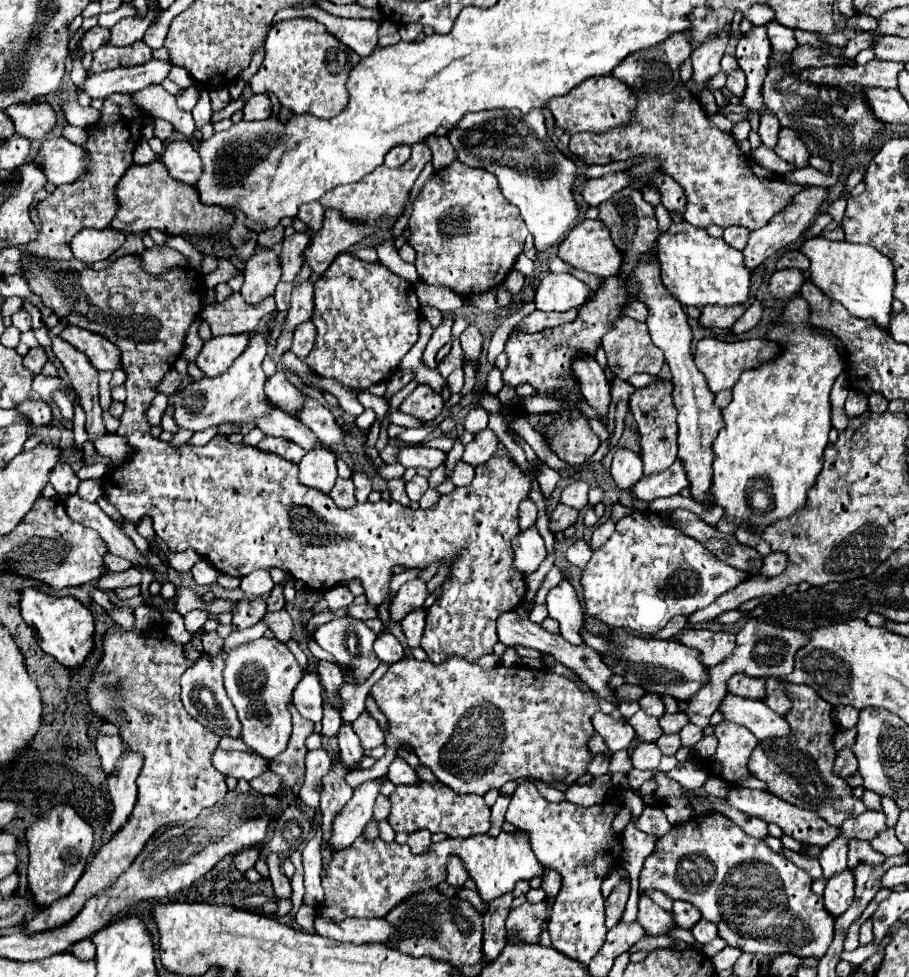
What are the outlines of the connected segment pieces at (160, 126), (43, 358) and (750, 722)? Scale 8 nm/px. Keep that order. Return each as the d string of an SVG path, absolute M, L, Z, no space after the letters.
M157 118L157 120L155 120L155 136L161 138L161 140L167 140L171 134L173 134L173 126L171 126L167 120Z
M41 346L29 350L29 354L25 356L25 368L29 368L33 374L39 374L45 362L47 362L47 354Z
M727 694L719 710L729 722L741 724L751 730L759 740L783 738L791 734L791 726L785 724L785 718L773 712L763 700L745 700L741 696Z

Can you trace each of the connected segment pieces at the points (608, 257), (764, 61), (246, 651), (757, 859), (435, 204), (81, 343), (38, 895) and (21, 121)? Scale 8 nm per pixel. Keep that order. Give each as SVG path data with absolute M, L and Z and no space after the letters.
M601 220L579 222L559 244L557 256L577 270L607 278L621 270L623 256Z
M755 26L751 32L739 38L737 44L737 62L747 76L747 90L741 98L741 104L749 110L749 114L759 114L765 108L761 86L769 70L771 60L771 44L763 26Z
M259 638L229 650L225 654L223 678L227 696L237 708L239 722L243 726L241 740L247 744L247 748L269 760L281 754L291 736L291 714L287 704L291 700L291 692L303 678L303 672L289 648L277 638Z
M723 814L693 816L683 824L675 824L669 834L659 838L655 850L645 858L639 876L639 888L661 890L671 900L683 900L697 906L705 920L719 926L719 936L735 948L749 954L795 954L799 958L823 958L833 942L835 918L825 910L823 896L811 892L811 876L789 862L783 854L773 852L765 842L755 842L739 826Z
M453 162L423 186L409 218L409 244L417 252L417 272L425 284L447 286L459 296L481 294L499 286L511 272L527 238L525 222L501 194L497 176Z
M67 326L61 336L73 344L77 350L81 350L91 364L97 370L117 370L121 368L121 358L117 352L117 346L113 342L109 342L107 338L93 334L89 330L79 330L77 326Z
M61 804L27 828L25 836L29 846L29 896L35 906L45 908L75 888L93 846L93 830L71 806Z
M15 104L5 110L15 124L15 132L29 140L45 140L57 126L57 112L49 104Z

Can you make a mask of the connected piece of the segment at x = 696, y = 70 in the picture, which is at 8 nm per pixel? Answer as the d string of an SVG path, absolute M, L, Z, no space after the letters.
M729 28L721 30L717 34L717 38L699 44L693 54L691 54L691 62L693 62L693 84L705 84L709 78L713 78L721 66L721 58L725 54L727 48L727 40L729 40Z

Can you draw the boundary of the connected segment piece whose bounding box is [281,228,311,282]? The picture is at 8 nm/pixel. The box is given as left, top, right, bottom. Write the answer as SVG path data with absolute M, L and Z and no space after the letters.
M307 228L301 234L293 234L289 238L285 238L283 242L283 252L281 252L281 266L283 266L283 282L291 282L299 270L301 270L301 252L305 250L305 246L311 240L311 230Z

